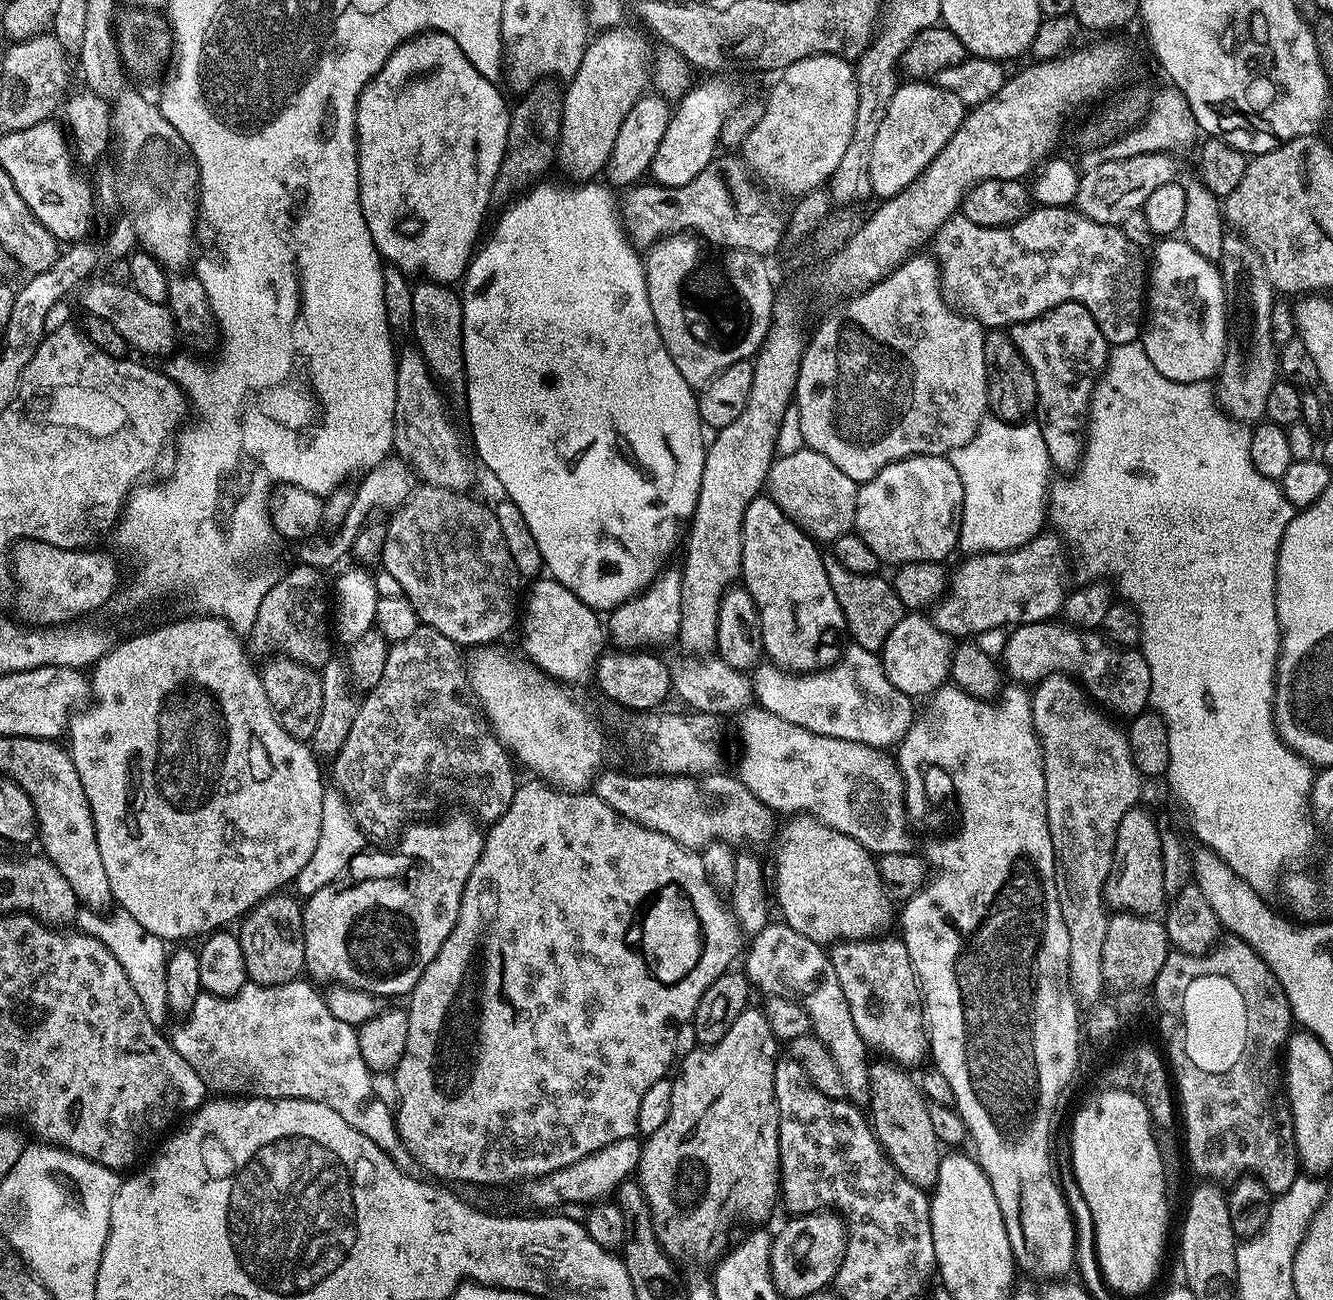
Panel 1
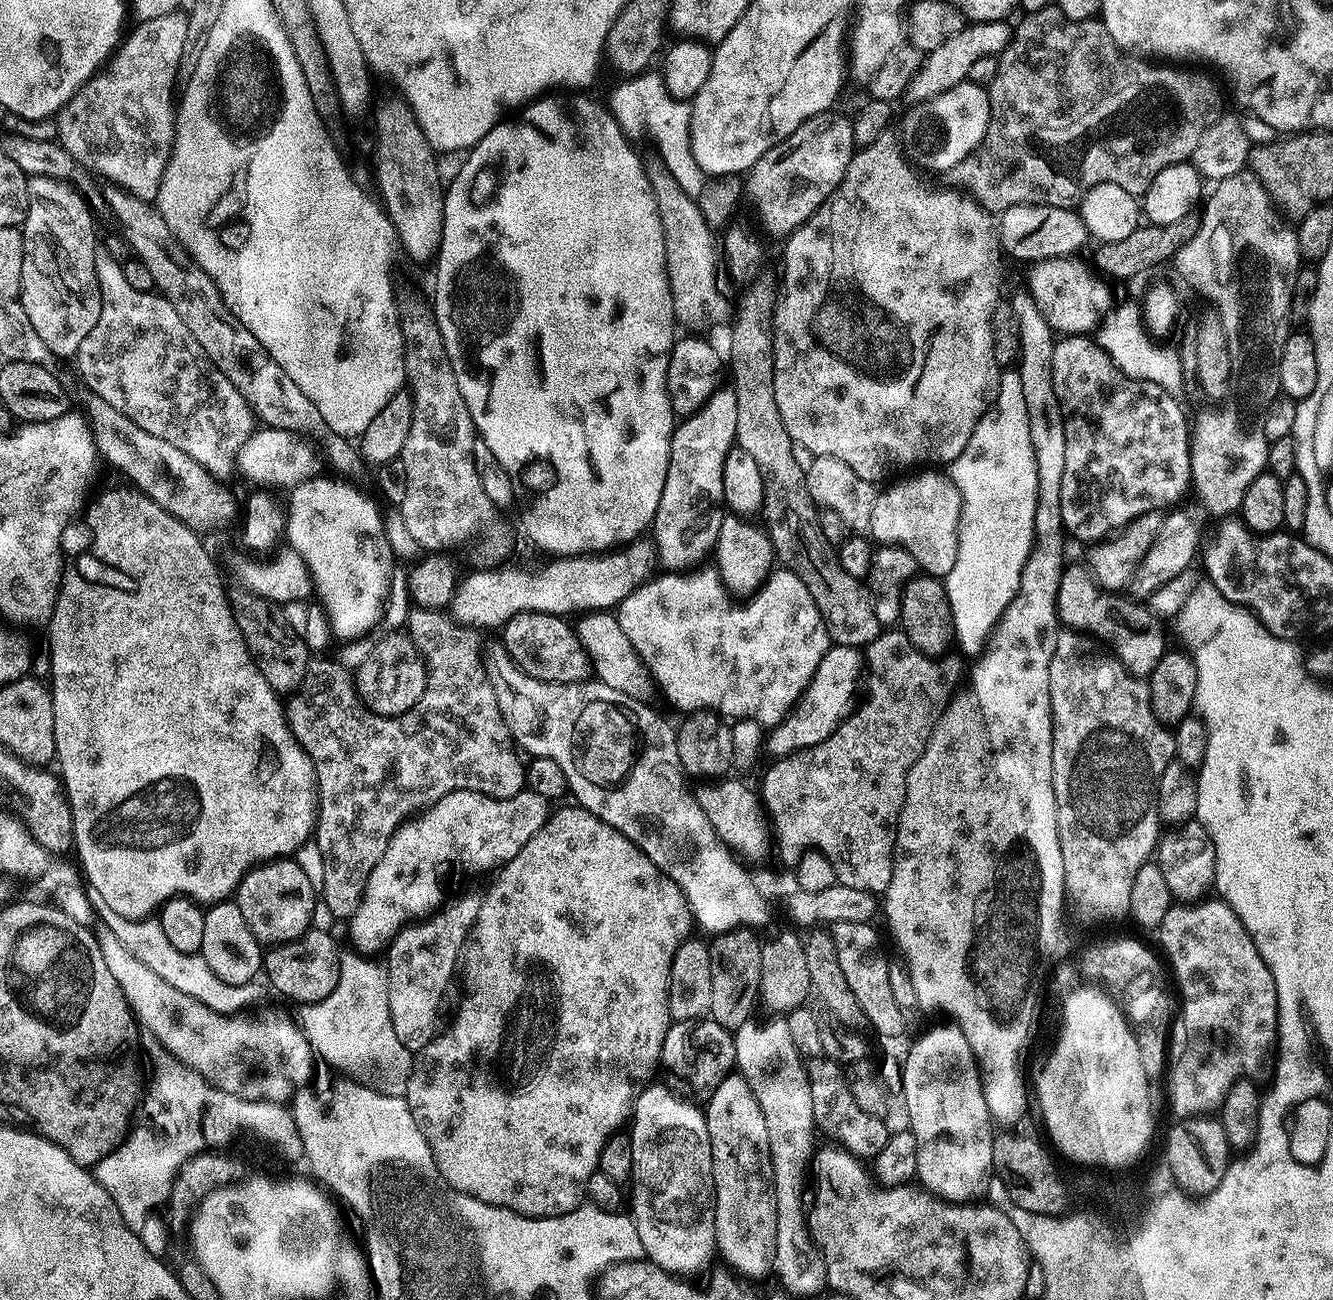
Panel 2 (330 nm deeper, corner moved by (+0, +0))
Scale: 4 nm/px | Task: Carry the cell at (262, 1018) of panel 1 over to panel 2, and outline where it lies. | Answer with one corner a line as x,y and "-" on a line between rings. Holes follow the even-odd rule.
107,922
95,925
96,941
102,950
102,958
110,974
114,974
114,982
122,986
122,994
126,1002
132,1007
132,1013
137,1021
149,1029
162,1046
176,1056
186,1066
194,1071
219,1090
236,1094
238,1098
248,1100
272,1100
274,1103
283,1104
291,1101
297,1092
305,1087
304,1084
312,1076
312,1058
314,1049
301,1025
291,1020
284,1012
260,1012
257,1016
248,1014
224,1015
212,1010
210,1006
199,996
191,996
166,982
162,974
158,974
142,962
142,958
136,958
122,944
118,934
110,930

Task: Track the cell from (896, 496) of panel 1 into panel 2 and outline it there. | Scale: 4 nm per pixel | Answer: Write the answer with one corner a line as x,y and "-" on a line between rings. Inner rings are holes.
920,470
900,478
905,480
892,482
897,484
889,483
889,488
877,495
868,532
877,545
906,549
927,575
947,578
954,570
954,558
958,558
962,498
951,475
940,472
943,471

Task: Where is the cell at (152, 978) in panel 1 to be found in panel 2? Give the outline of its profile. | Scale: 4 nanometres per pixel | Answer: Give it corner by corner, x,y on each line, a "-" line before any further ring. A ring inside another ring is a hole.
108,912
106,922
110,926
110,930
114,930
114,934
118,934
122,944
136,958
142,958
142,962
146,962
152,970
162,974
162,978
166,978
166,982
170,982
170,986
191,996
206,997
206,1003
212,1010
217,1010
224,1015
237,1015
247,1009
244,1007
258,1004
270,996
270,988
265,981
255,980
244,984
223,982
218,974
210,970
210,966
206,966
204,960
182,954
182,950
176,949
170,943
170,938
166,938
166,930
162,930
159,919
131,920
122,918
122,914

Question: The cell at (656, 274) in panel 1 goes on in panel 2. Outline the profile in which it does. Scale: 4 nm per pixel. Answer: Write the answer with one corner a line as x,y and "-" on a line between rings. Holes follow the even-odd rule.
659,155
647,157
644,173
654,190
654,202
658,202
658,218
662,222
674,314
685,331
694,334
706,332
720,318
720,280
716,275
722,272
722,252
718,247
718,236
712,233
715,232
713,225
702,216
697,201
688,196
686,190
678,186
678,182
674,182
674,174
666,170
-
695,290
700,290
700,296

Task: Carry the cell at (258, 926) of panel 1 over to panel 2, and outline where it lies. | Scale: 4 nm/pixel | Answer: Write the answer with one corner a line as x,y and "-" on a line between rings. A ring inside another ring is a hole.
296,859
269,860
266,864
259,864
257,868
252,868
242,878
234,893
234,903
238,906
238,910
242,910
242,918
246,918
246,926
250,926
250,930
261,945
275,946
291,940
299,940
313,927
312,915
316,912
316,904
318,908
318,888
310,882
310,878
306,878
306,870
302,870

